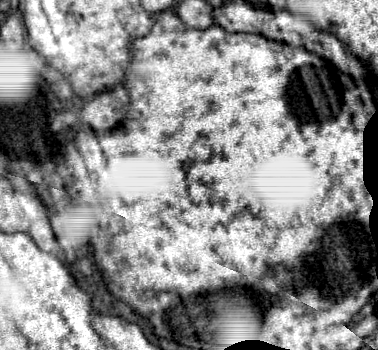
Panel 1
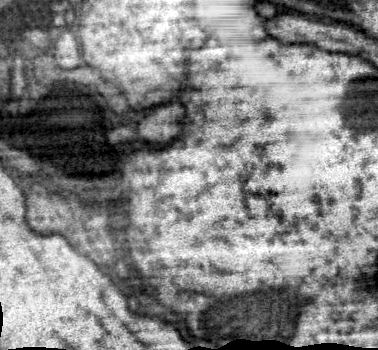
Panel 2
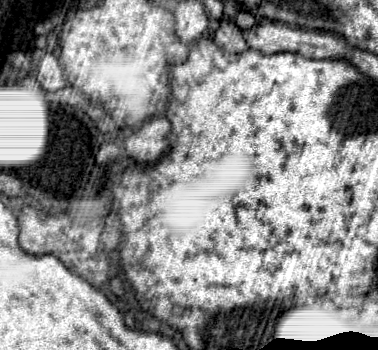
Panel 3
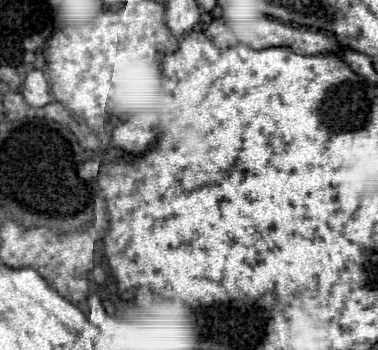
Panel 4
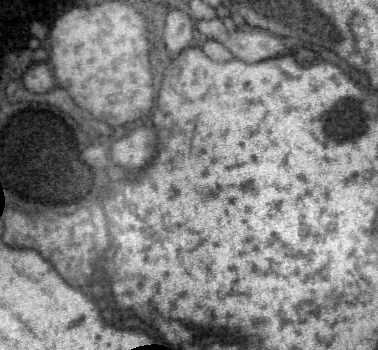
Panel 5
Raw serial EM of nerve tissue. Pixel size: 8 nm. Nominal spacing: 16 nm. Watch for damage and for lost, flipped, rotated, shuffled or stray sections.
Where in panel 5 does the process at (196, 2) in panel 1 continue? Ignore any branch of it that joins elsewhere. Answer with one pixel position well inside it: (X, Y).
(216, 51)

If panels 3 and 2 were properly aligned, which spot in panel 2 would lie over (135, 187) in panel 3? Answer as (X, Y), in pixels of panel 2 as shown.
(146, 170)

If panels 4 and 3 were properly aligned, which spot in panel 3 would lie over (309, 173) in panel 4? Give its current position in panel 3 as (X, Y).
(323, 176)

